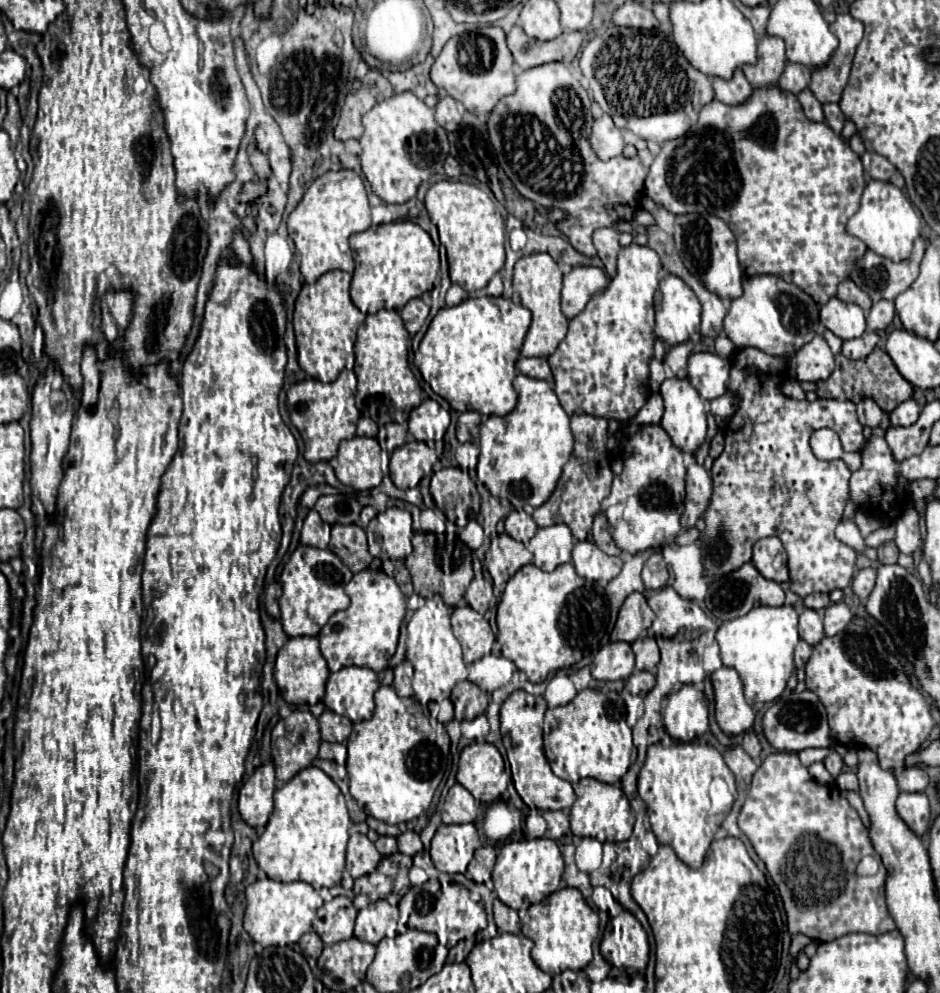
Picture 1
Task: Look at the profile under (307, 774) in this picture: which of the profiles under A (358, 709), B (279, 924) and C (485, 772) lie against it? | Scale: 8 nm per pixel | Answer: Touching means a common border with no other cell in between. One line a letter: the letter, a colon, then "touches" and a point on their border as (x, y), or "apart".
A: apart
B: touches (293, 881)
C: apart

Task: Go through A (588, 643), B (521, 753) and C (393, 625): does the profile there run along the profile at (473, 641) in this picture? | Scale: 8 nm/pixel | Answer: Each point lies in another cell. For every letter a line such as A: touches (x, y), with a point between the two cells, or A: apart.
A: touches (492, 644)
B: apart
C: apart

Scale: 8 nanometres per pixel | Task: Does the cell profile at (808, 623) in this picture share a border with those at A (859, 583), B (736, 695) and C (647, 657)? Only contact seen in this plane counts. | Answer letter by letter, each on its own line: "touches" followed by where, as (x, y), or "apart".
A: apart
B: apart
C: apart

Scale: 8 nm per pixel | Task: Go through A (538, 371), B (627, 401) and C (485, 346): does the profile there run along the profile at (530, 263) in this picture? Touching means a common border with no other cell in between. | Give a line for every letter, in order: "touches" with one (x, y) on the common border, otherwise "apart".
A: touches (534, 356)
B: touches (561, 340)
C: touches (530, 321)

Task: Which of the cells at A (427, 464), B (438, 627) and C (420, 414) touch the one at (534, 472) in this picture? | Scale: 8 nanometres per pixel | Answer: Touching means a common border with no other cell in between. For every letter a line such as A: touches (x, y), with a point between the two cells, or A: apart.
A: apart
B: apart
C: apart

